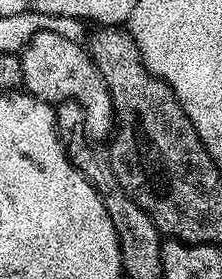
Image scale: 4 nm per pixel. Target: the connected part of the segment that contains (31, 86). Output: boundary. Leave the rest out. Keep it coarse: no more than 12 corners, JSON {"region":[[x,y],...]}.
{"region":[[37,32],[20,57],[25,91],[51,106],[75,100],[102,142],[116,117],[79,41]]}

